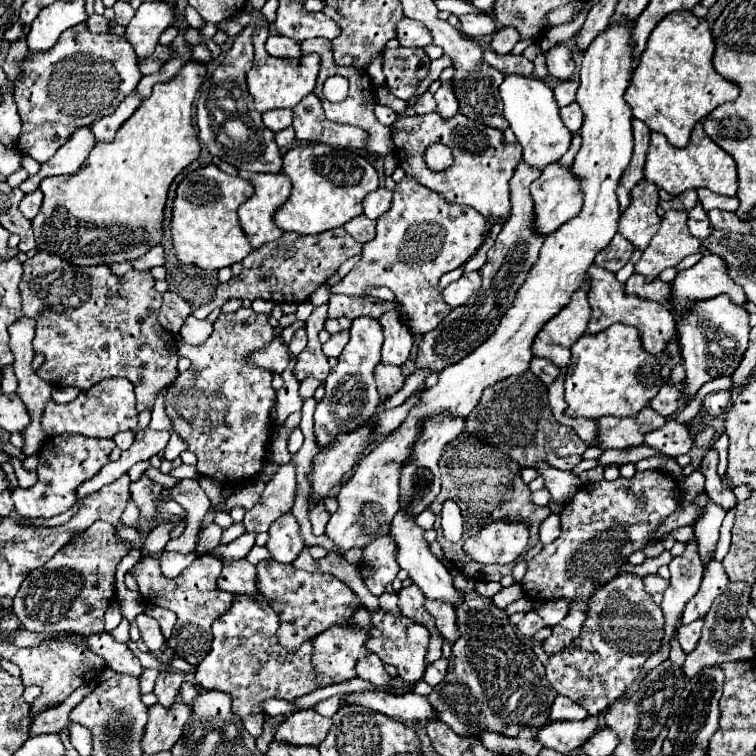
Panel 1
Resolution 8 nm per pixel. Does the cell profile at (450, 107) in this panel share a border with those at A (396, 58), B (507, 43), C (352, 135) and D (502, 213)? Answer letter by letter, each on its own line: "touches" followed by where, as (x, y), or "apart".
A: apart
B: apart
C: apart
D: touches (444, 118)

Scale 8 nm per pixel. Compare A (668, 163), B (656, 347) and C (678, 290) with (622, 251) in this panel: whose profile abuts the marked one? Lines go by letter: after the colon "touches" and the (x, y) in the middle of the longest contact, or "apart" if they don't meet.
A: apart
B: touches (603, 267)
C: apart

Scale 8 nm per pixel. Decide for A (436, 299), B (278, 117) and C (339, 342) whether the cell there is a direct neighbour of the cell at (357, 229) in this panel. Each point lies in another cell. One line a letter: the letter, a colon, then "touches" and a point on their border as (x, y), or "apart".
A: touches (374, 236)
B: apart
C: apart

